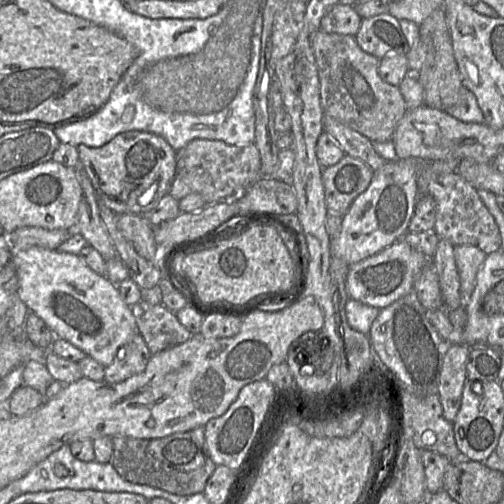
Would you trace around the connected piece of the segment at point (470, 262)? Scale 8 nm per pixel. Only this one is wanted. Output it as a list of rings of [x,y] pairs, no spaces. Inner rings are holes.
[[[473,245],[454,246],[454,257],[460,279],[461,306],[464,307],[475,288],[476,275],[487,254]]]

